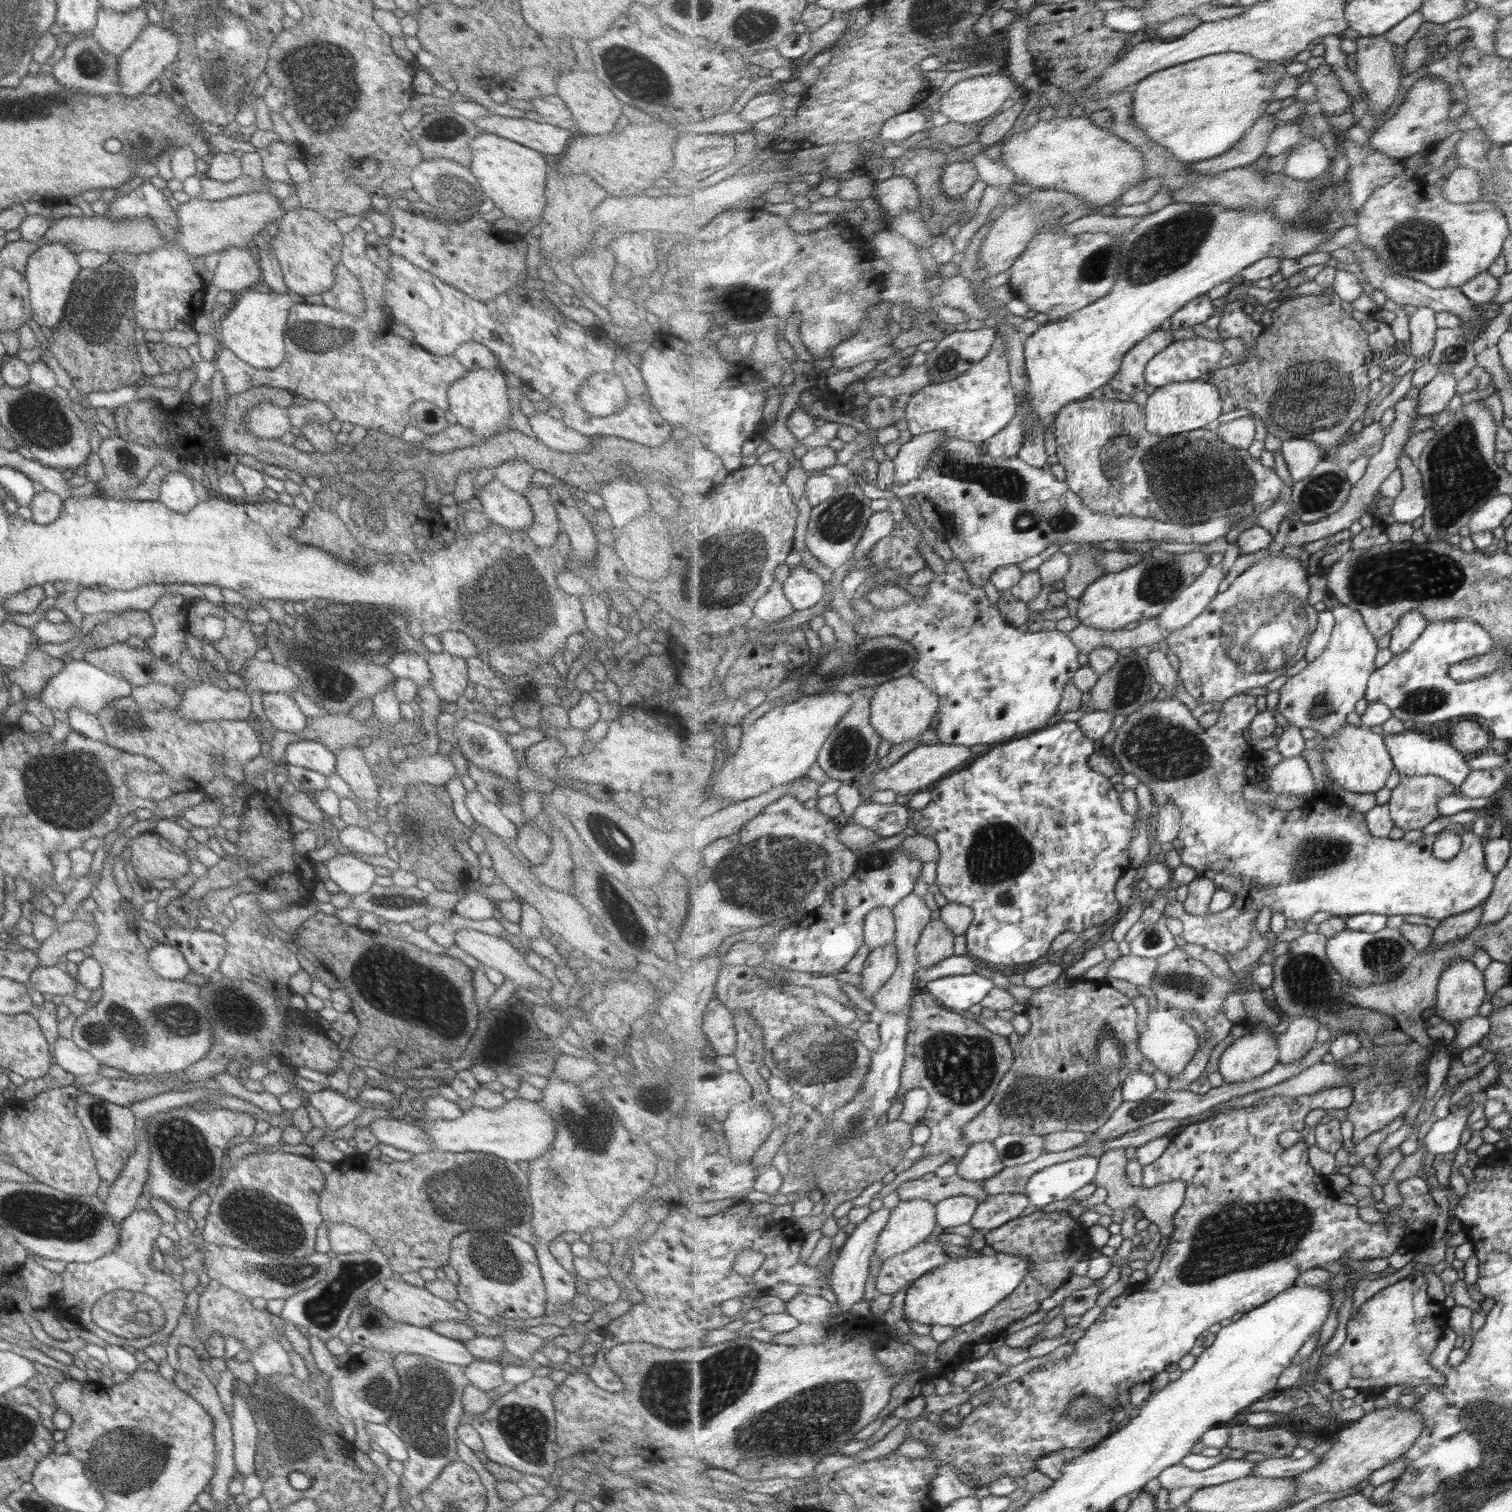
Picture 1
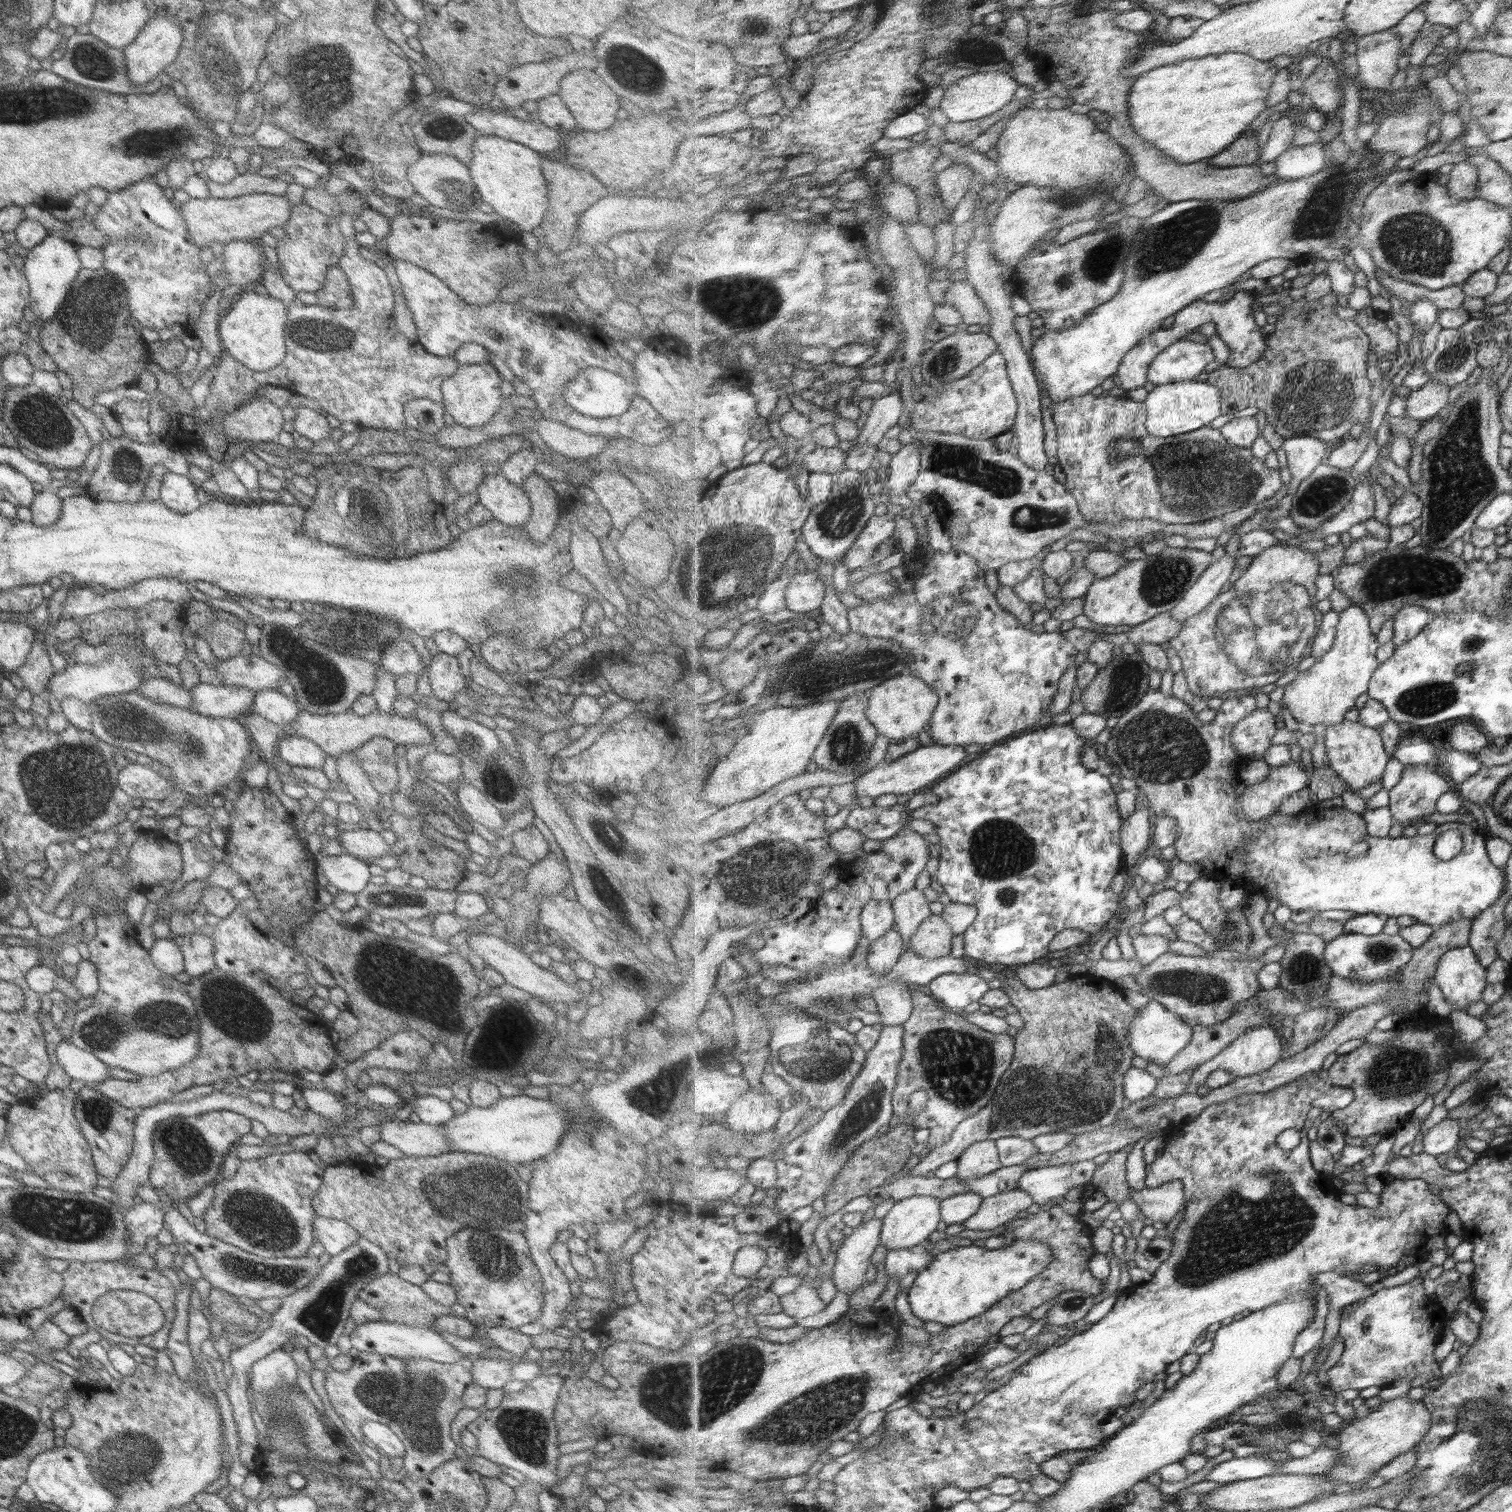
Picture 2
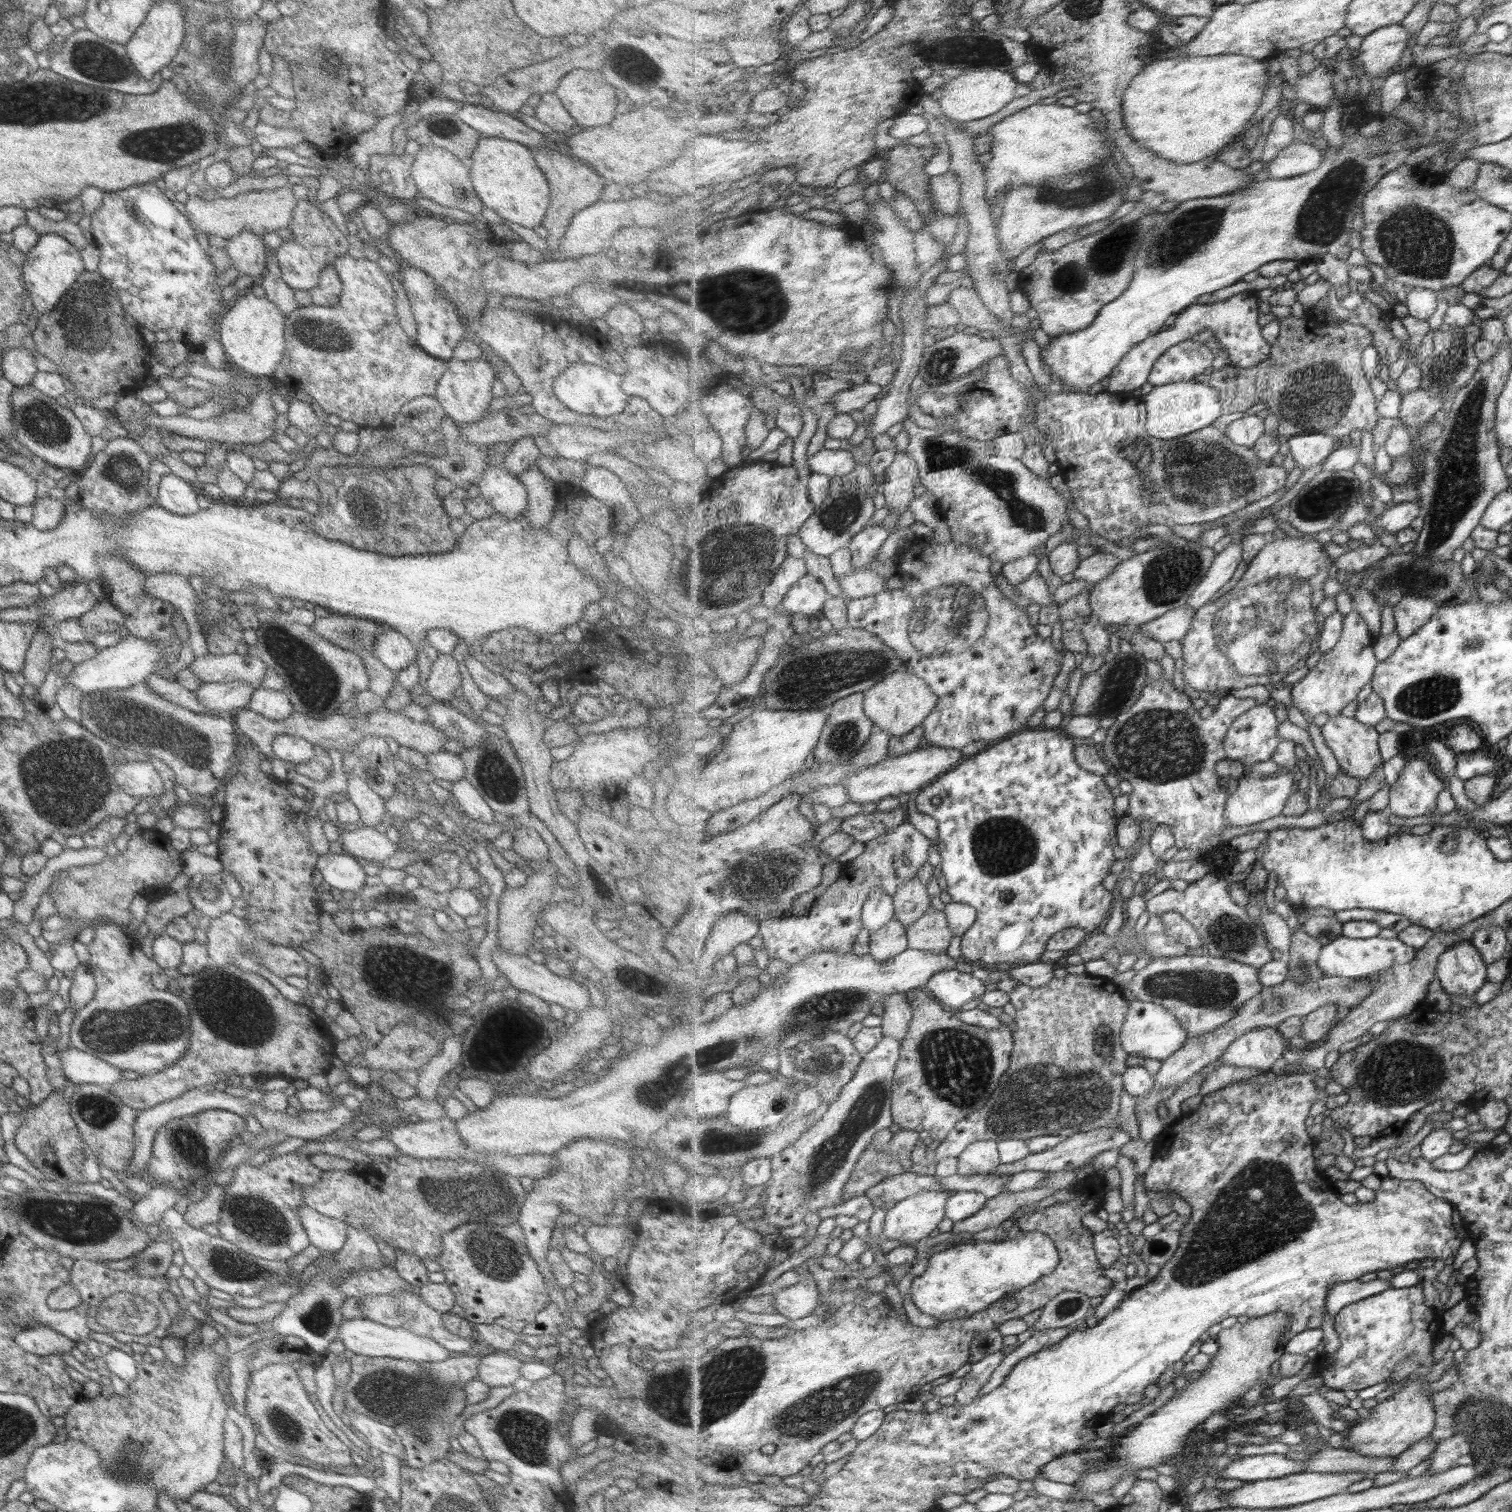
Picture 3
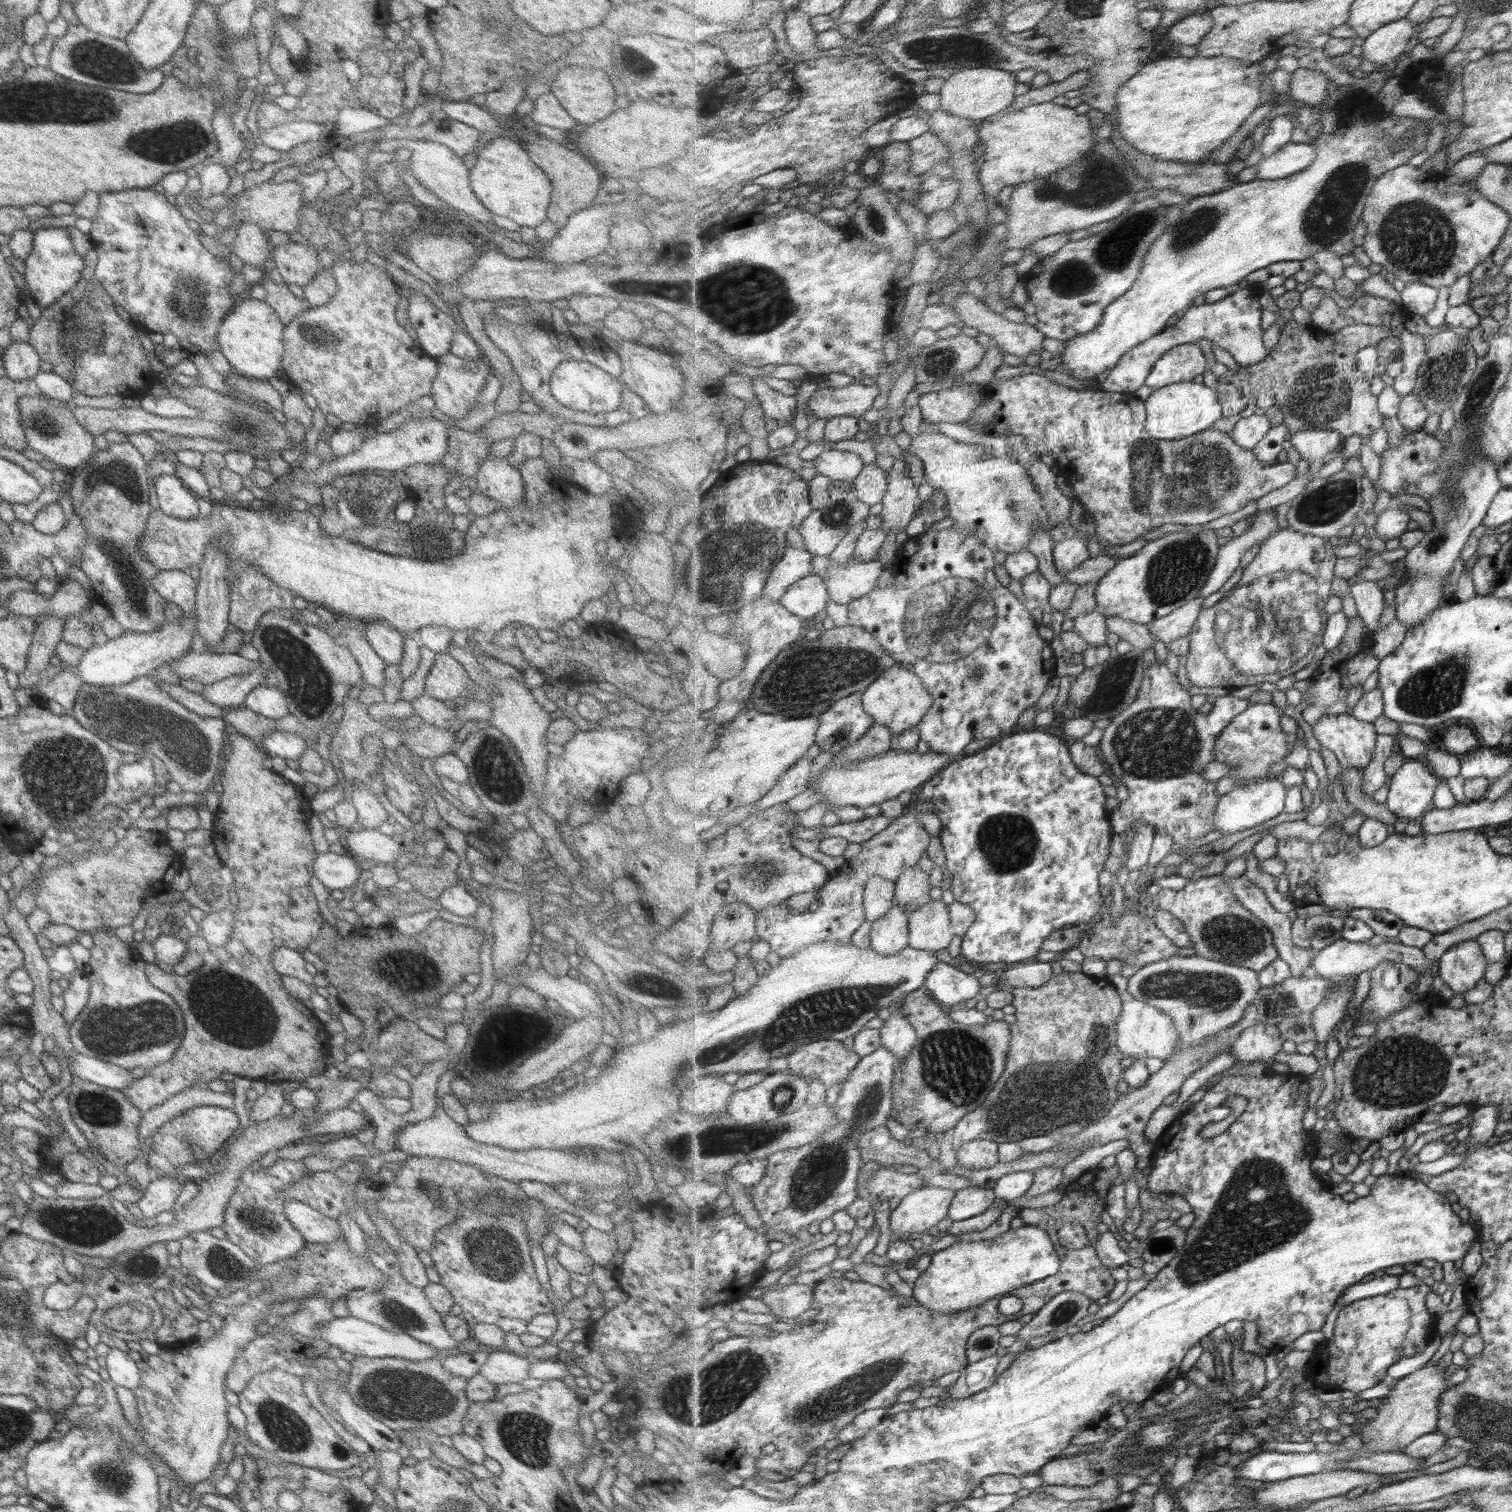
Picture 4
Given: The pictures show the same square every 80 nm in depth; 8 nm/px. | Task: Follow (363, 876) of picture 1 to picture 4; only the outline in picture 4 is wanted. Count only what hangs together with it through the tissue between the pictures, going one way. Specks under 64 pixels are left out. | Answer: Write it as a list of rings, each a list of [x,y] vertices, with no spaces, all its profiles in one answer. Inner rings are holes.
[[[329,851],[316,853],[312,873],[328,891],[349,888],[355,885],[360,875],[364,875],[357,861],[348,853],[340,855]]]

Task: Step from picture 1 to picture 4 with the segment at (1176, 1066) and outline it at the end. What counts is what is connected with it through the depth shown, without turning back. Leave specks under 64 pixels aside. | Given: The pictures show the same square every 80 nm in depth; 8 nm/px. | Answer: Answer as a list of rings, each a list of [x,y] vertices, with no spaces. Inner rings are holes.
[[[1114,974],[1109,978],[1124,1000],[1122,1016],[1118,1020],[1118,1046],[1122,1054],[1127,1054],[1137,1060],[1146,1058],[1160,1058],[1166,1061],[1176,1053],[1178,1042],[1182,1040],[1178,1028],[1175,1026],[1171,1015],[1163,1012],[1151,1003],[1140,1001],[1130,993],[1127,979]]]

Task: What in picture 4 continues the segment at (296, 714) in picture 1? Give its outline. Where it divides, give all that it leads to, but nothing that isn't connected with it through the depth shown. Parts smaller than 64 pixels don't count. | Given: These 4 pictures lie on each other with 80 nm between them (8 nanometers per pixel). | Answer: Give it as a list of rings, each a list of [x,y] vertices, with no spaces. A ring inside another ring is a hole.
[[[261,685],[247,694],[242,707],[267,719],[279,719],[288,714],[286,702],[287,698],[279,690]]]

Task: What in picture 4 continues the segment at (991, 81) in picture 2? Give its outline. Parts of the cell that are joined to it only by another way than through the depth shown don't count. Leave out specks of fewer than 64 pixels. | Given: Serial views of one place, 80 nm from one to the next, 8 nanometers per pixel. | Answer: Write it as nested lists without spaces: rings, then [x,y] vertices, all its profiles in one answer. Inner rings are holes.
[[[989,66],[957,68],[941,87],[939,108],[959,118],[981,122],[1012,106],[1016,99],[1015,86],[1017,78],[1014,73],[1001,68]]]

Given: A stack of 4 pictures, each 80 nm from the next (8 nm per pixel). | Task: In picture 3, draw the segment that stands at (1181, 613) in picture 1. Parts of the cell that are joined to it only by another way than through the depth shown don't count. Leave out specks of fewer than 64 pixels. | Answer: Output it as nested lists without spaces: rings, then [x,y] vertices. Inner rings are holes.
[[[1242,539],[1230,543],[1220,553],[1216,554],[1214,564],[1207,571],[1206,577],[1199,586],[1190,594],[1185,605],[1199,610],[1214,600],[1214,596],[1229,582],[1243,558]]]

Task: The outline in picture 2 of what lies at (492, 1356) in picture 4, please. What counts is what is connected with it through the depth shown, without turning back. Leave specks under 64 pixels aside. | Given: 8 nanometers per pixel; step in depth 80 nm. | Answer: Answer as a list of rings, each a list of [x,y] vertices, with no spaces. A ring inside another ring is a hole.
[[[472,1357],[469,1369],[471,1383],[486,1391],[493,1390],[493,1388],[501,1389],[505,1382],[511,1380],[510,1368],[512,1364],[511,1359]]]

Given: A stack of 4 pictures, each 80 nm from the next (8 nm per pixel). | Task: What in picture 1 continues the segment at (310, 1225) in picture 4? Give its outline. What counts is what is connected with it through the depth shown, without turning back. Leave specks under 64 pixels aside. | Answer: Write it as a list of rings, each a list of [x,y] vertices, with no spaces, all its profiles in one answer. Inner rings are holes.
[[[331,1224],[327,1229],[329,1253],[336,1255],[363,1253],[373,1249],[373,1242],[365,1232],[347,1224]]]

